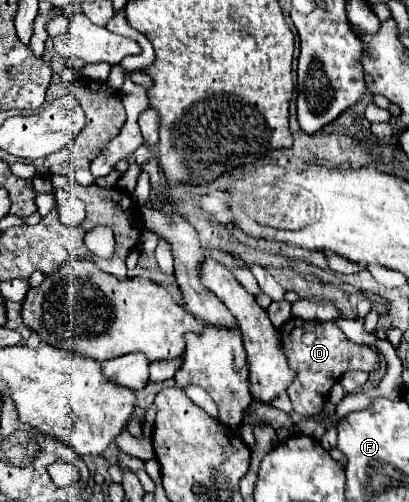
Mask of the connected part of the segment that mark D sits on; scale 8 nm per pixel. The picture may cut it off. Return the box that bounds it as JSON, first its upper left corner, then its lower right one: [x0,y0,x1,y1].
[281,319,379,417]

